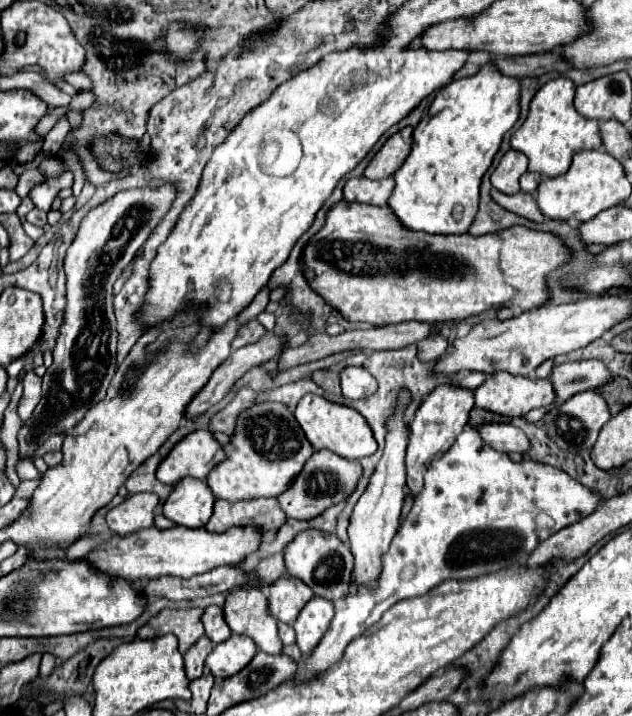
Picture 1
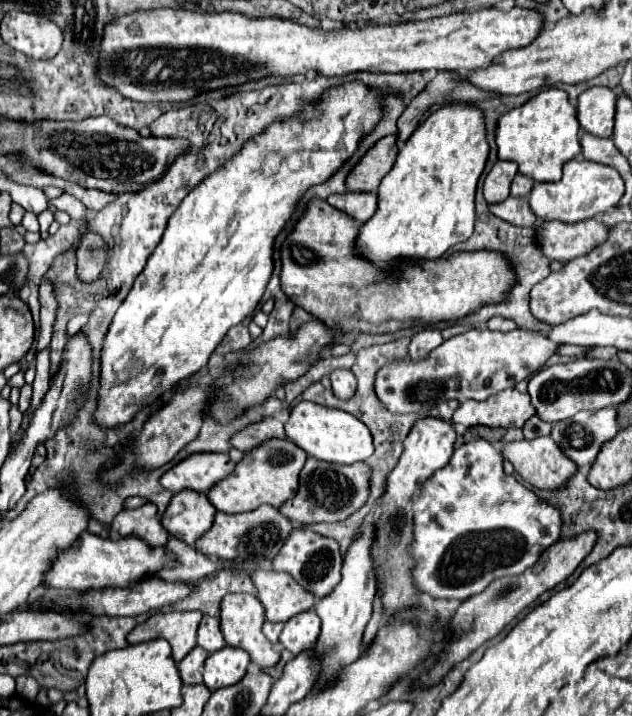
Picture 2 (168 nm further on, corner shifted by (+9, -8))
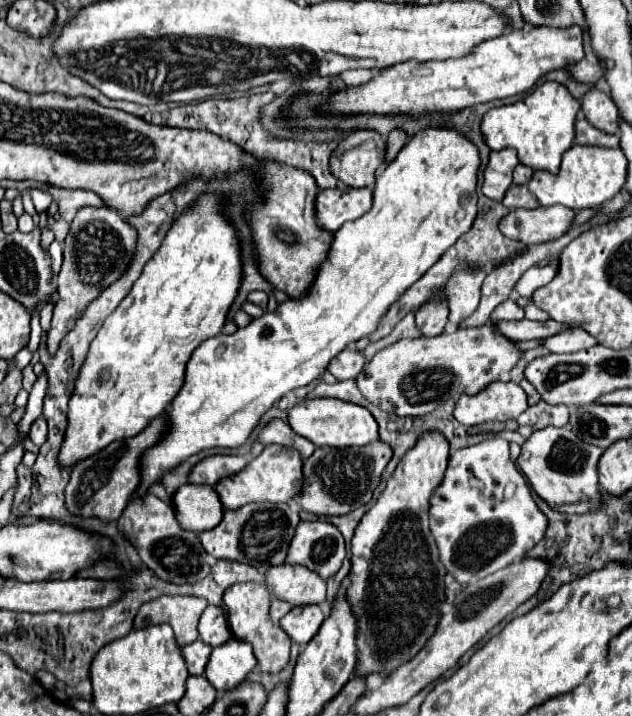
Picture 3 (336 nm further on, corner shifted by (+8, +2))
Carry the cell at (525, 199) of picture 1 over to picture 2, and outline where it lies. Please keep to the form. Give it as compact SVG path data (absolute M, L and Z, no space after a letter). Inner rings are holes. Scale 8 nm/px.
M510 196L504 202L498 204L490 204L490 212L496 214L502 220L508 220L514 226L522 226L522 228L532 228L536 224L536 216L530 210L530 204L524 198L514 198Z

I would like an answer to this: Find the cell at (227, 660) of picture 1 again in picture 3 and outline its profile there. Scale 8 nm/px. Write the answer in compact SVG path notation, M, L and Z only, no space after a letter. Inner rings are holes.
M231 638L213 648L205 676L217 690L233 690L249 676L255 664L257 660L251 646L243 640Z

